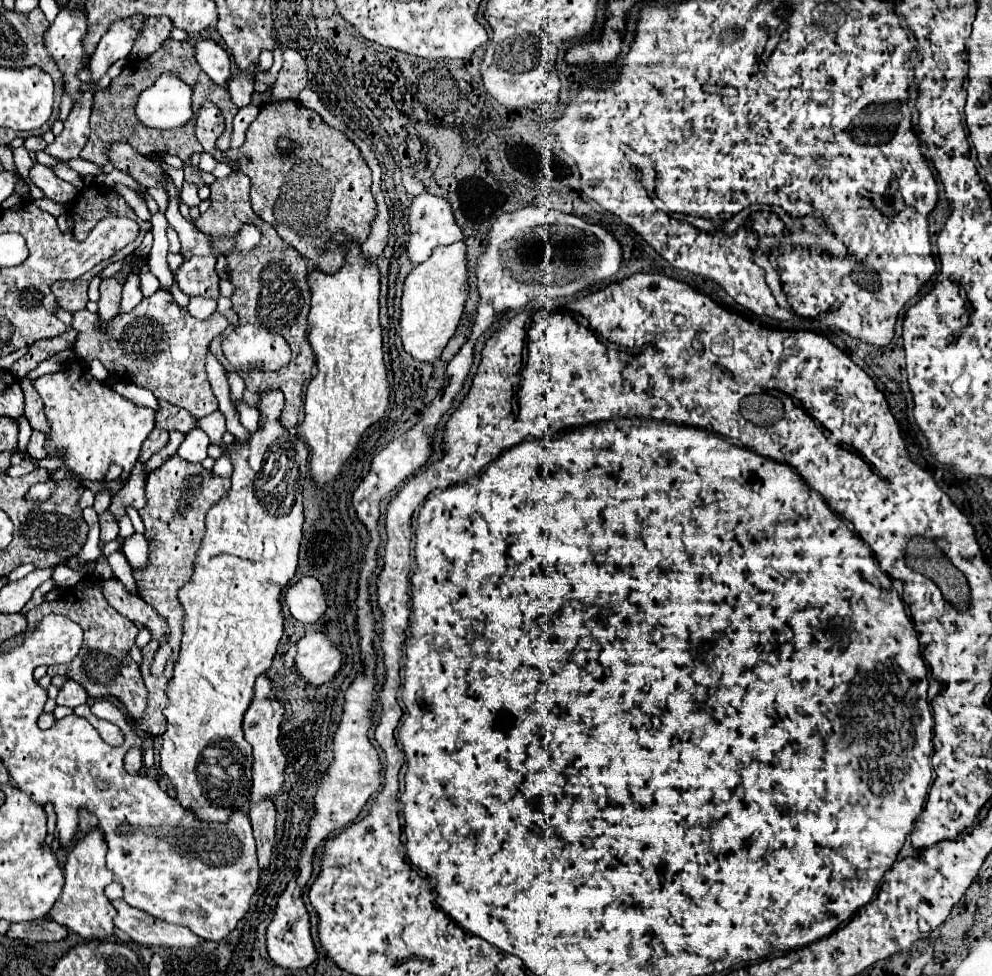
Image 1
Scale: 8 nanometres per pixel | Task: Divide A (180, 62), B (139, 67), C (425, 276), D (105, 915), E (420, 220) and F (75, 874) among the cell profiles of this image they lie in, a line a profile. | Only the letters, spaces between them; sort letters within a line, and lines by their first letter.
A B
C
D F
E

